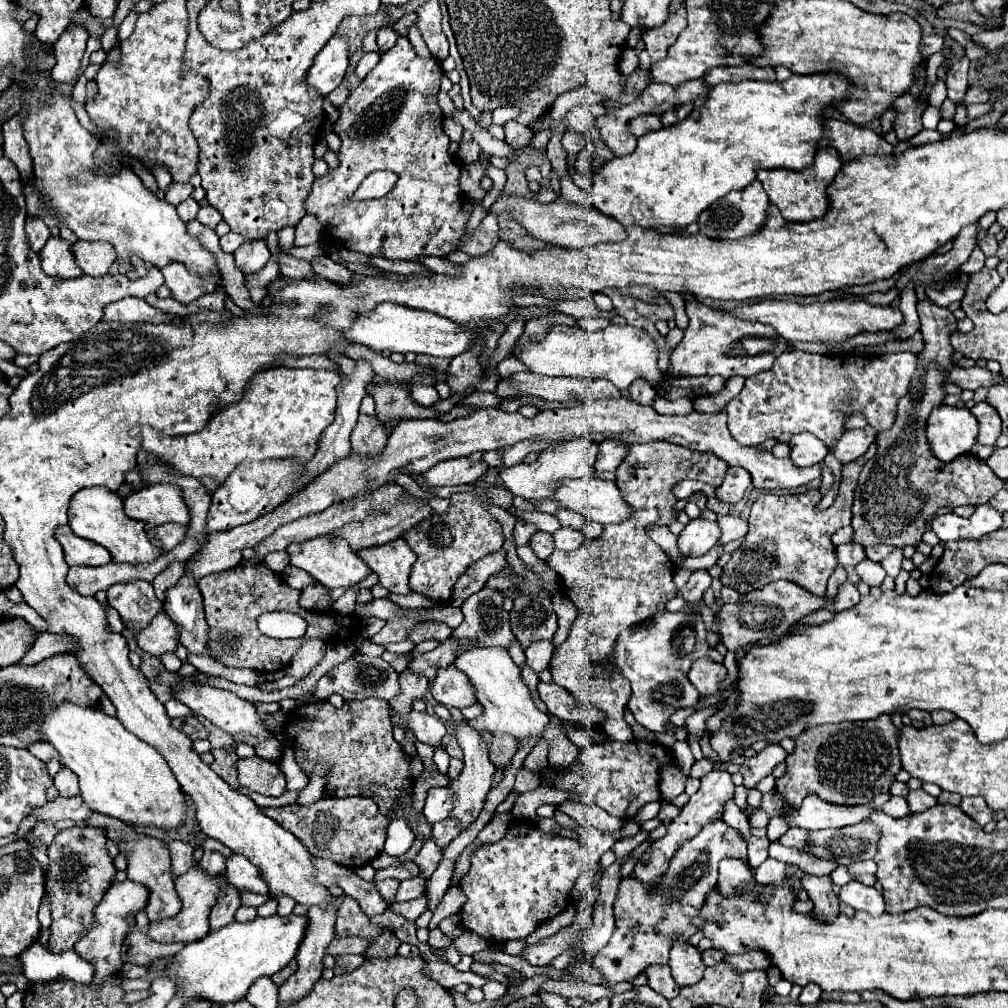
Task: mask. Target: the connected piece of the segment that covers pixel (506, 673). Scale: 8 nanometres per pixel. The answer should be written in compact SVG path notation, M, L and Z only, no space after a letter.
M473 648L473 650L467 650L461 656L457 656L455 666L461 672L467 674L467 678L471 680L471 684L477 692L477 700L485 708L485 712L479 718L469 722L471 728L475 728L477 732L489 730L491 734L509 734L517 740L519 748L529 744L529 740L533 736L537 736L537 738L543 736L543 730L549 726L549 716L539 712L535 708L535 704L531 702L529 690L521 680L521 670L511 660L511 656L505 648Z

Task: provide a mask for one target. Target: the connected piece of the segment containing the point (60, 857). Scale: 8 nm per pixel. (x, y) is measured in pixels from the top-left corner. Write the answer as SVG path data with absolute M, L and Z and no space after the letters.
M73 826L67 830L61 830L51 846L47 848L49 854L49 870L47 870L47 892L51 894L51 938L49 938L49 950L53 952L65 952L73 950L77 938L87 930L87 926L93 922L93 908L103 898L107 888L111 886L115 878L115 866L113 858L105 850L105 830L103 828L89 828L89 826Z

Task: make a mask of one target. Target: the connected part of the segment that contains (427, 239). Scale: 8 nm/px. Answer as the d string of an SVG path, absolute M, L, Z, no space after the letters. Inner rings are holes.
M401 36L397 44L381 54L379 64L365 76L365 80L351 92L341 108L341 116L333 130L341 138L339 168L329 170L327 176L313 182L313 190L305 200L307 214L313 214L325 226L327 236L339 240L345 248L367 256L381 256L389 260L415 260L419 256L445 256L457 250L459 240L467 230L469 214L461 208L459 188L459 158L447 152L449 136L443 132L443 112L437 108L437 90L441 82L441 64L435 58L417 56L407 36ZM375 170L391 170L399 176L395 188L375 200L351 200L359 184Z

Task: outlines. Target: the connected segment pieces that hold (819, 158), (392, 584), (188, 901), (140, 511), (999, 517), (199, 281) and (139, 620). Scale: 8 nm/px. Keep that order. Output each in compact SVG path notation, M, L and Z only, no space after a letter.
M833 146L819 148L815 152L815 162L807 166L807 170L787 170L787 168L773 168L773 170L759 170L757 180L763 184L769 202L779 208L783 218L789 222L809 222L821 218L827 212L827 184L837 176L841 170L841 158Z
M403 538L387 542L383 546L371 546L357 550L357 556L379 576L379 584L393 594L409 594L409 570L415 562L415 552Z
M193 868L191 872L179 876L175 880L175 890L183 902L183 908L179 914L171 916L171 918L165 918L165 920L159 920L159 922L149 922L149 930L147 930L147 936L155 942L197 942L201 940L203 936L207 936L209 932L209 912L211 908L215 906L219 894L221 894L221 876L213 876L209 878L201 868Z
M151 484L125 498L123 510L129 518L147 522L149 526L161 526L165 522L177 522L189 526L189 508L181 498L179 486Z
M977 506L971 518L961 518L957 514L937 516L931 528L941 542L965 540L965 538L975 540L1003 528L1003 514L991 506Z
M169 264L163 268L165 286L173 292L173 298L181 304L189 304L203 294L213 292L219 284L215 278L203 278L199 274L191 274L183 264Z
M143 580L113 584L107 590L107 602L119 612L131 632L145 628L147 622L151 622L151 618L163 608L163 604L155 600L151 582Z

